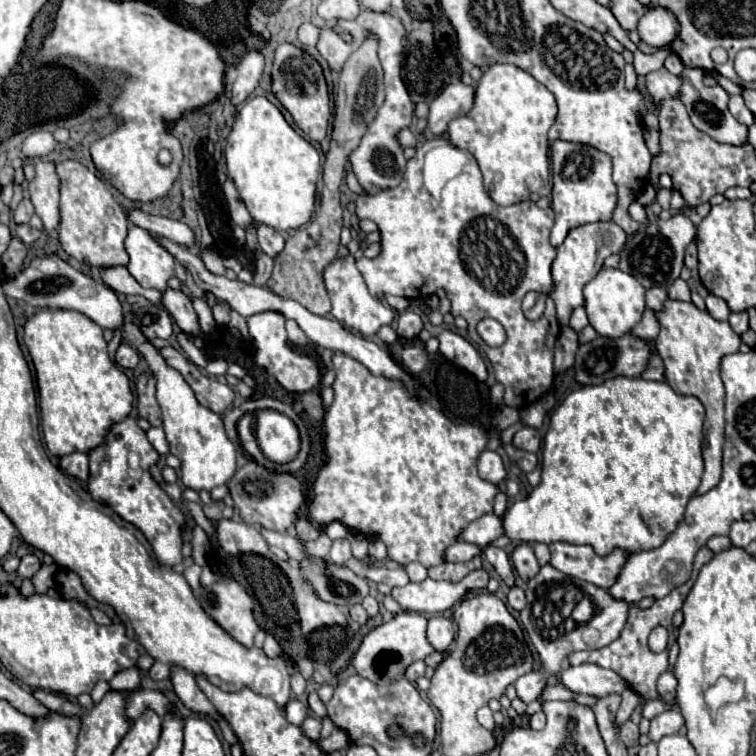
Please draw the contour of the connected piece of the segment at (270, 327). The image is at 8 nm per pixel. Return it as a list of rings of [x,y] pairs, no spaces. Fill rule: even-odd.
[[[266,311],[266,313],[258,313],[252,315],[248,319],[248,329],[250,329],[250,337],[252,343],[256,347],[256,363],[260,367],[264,367],[270,375],[276,377],[276,381],[286,389],[286,391],[294,391],[294,393],[306,393],[312,391],[318,383],[320,383],[320,373],[318,373],[318,365],[310,359],[310,357],[300,357],[300,353],[292,351],[288,345],[288,335],[284,329],[284,317],[278,315],[276,311]]]

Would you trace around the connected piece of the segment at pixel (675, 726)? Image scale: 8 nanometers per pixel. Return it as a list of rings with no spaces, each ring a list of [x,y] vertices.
[[[668,709],[668,711],[664,711],[662,715],[658,715],[658,717],[652,719],[648,737],[650,737],[652,741],[660,741],[664,735],[674,735],[674,733],[678,733],[682,725],[684,725],[684,717],[680,715],[680,711]]]

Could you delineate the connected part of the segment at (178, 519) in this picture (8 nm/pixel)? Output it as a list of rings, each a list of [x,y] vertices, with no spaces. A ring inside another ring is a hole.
[[[126,417],[122,423],[116,423],[106,435],[106,443],[90,453],[90,479],[88,493],[94,501],[110,505],[114,513],[118,513],[124,521],[132,523],[154,549],[154,555],[160,565],[174,567],[184,561],[182,557],[182,537],[180,529],[184,525],[184,513],[172,499],[166,495],[162,487],[152,479],[150,465],[156,463],[156,453],[148,445],[146,433],[136,425],[132,417]],[[112,437],[120,437],[120,443],[110,443]]]

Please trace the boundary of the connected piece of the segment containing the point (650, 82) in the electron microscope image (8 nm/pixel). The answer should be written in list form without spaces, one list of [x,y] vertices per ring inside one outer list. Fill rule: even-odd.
[[[660,69],[660,71],[646,75],[646,89],[652,95],[654,103],[660,103],[666,97],[676,97],[680,85],[682,85],[682,79],[668,73],[666,69]]]

